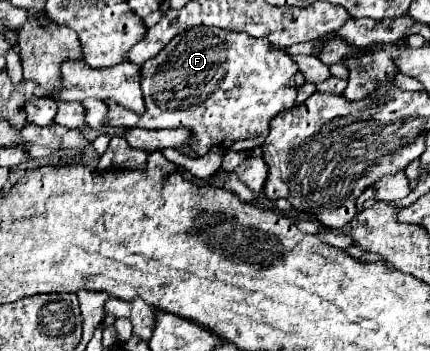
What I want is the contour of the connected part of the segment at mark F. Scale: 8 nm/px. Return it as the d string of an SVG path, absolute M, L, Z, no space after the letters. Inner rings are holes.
M190 29L190 31L184 31L184 33L176 35L156 57L148 59L142 65L142 93L144 93L144 101L146 101L146 113L142 117L132 117L132 111L126 111L126 109L118 107L116 103L108 101L106 105L108 105L110 113L108 113L106 119L112 127L128 127L128 129L132 129L132 127L142 127L142 129L178 129L178 127L186 127L186 129L192 131L194 143L196 143L196 145L190 145L190 149L182 151L190 157L206 155L212 145L222 145L228 151L250 151L254 147L260 147L264 143L264 139L268 137L268 127L270 127L272 117L276 117L278 113L288 111L288 109L294 107L294 99L296 99L294 77L296 77L296 73L298 73L298 65L292 59L292 55L286 53L284 49L272 49L268 39L252 39L250 35L240 35L236 31L224 31L224 29Z

